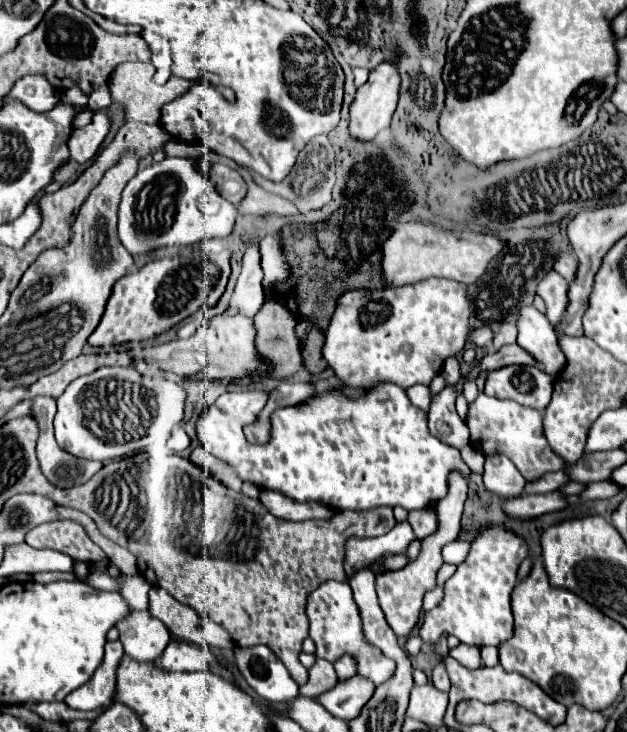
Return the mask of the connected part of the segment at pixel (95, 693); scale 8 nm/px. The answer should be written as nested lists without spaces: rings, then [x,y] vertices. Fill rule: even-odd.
[[[120,640],[106,642],[106,654],[92,676],[90,682],[84,684],[84,688],[76,688],[66,696],[66,704],[74,710],[102,710],[114,704],[114,692],[116,692],[116,666],[120,664],[120,658],[124,654]]]

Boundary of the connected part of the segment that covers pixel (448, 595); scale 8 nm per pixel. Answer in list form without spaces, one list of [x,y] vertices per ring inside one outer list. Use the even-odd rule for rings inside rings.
[[[504,524],[482,526],[480,534],[470,544],[466,560],[458,564],[454,576],[444,584],[442,602],[424,612],[424,622],[420,626],[422,640],[434,644],[446,632],[454,634],[464,644],[482,648],[498,646],[512,638],[514,618],[510,612],[510,594],[516,584],[516,570],[528,556],[526,540]]]

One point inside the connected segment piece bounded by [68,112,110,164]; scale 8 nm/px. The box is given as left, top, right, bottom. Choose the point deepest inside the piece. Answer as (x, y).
(83, 143)

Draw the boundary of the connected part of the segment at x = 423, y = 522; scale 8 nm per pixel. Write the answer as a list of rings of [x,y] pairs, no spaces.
[[[432,508],[416,510],[408,514],[408,522],[414,528],[414,534],[420,538],[420,532],[434,532],[436,530],[436,514]]]

